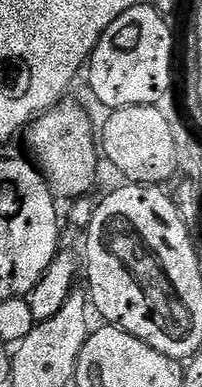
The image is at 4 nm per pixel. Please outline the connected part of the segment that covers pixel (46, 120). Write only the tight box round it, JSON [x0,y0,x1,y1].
[26,101,102,200]

